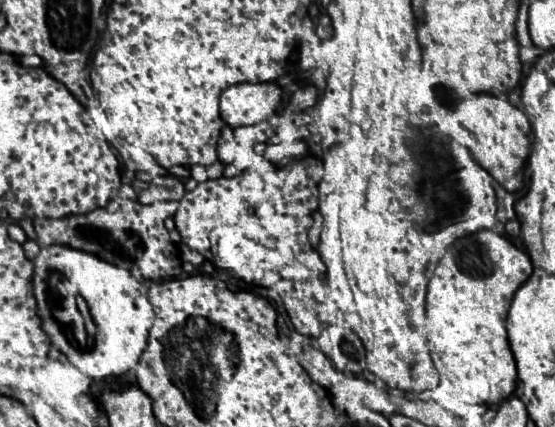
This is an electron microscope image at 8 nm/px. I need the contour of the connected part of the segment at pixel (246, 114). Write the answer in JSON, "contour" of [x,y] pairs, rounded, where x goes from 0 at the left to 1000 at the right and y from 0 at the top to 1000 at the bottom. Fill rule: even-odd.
{"contour":[[[494,192],[476,197],[422,197],[404,211],[396,230],[400,276],[414,300],[479,286],[501,262],[508,206]]]}

